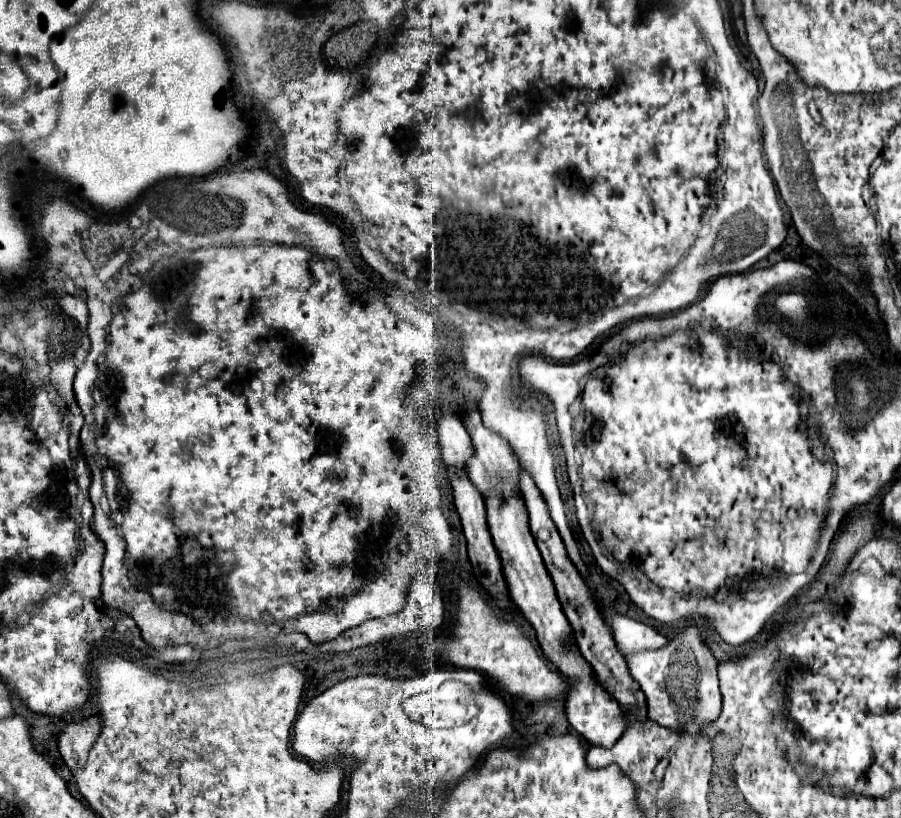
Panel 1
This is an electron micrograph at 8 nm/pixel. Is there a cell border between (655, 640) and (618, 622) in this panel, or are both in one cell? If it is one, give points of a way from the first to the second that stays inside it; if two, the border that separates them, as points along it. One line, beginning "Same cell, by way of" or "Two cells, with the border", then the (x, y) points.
Same cell, by way of (639, 639)

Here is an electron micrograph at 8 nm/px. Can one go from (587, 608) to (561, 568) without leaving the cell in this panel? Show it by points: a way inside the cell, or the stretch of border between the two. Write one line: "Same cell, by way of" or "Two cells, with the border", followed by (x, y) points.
Same cell, by way of (578, 584)

